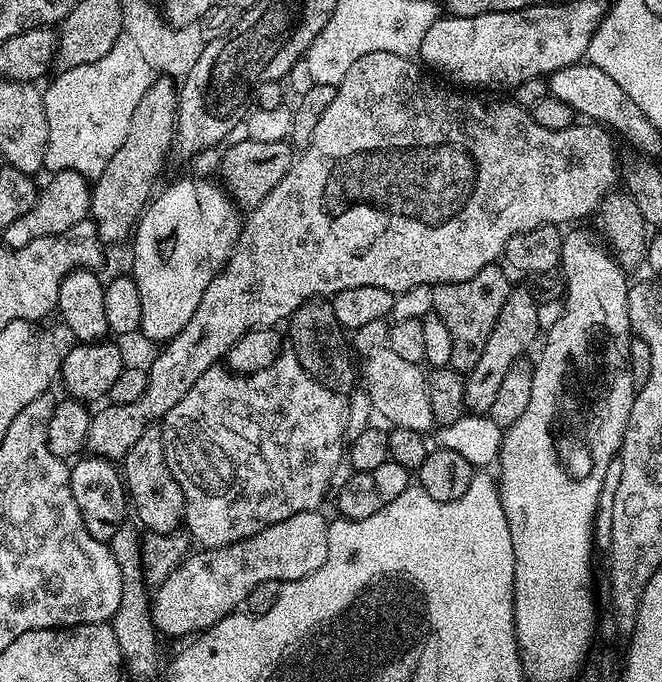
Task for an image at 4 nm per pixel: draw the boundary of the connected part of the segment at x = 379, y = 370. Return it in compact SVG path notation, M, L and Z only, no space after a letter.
M379 347L360 364L360 386L373 408L397 428L412 429L421 434L435 425L429 402L427 377L417 364L408 363L387 347Z

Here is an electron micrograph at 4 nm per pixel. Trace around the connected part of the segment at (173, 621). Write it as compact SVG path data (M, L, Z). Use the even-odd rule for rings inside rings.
M323 511L303 512L294 514L294 518L286 518L282 522L276 522L274 526L262 529L245 540L239 540L234 544L228 544L225 548L204 548L189 555L184 563L159 585L160 597L156 600L156 609L150 612L150 619L161 633L166 632L170 636L191 637L193 634L205 632L213 628L223 616L233 615L236 608L247 601L250 590L254 586L262 586L262 582L281 582L306 578L314 574L326 562L328 557L328 542L330 539L330 527L324 521Z

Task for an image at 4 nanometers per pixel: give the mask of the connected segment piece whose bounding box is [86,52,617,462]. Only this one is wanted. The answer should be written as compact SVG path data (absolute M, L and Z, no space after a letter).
M375 52L374 54L368 54L362 58L358 58L358 62L354 62L354 66L350 66L350 70L346 70L346 74L341 78L340 83L335 85L332 101L330 106L326 106L326 110L322 114L322 118L318 118L318 126L314 126L314 134L312 135L312 141L309 142L308 147L303 149L293 159L292 169L282 178L282 182L278 182L278 186L274 186L274 190L270 190L267 196L263 200L259 201L255 205L256 213L252 217L247 217L246 220L246 240L248 236L248 245L237 247L234 255L231 257L230 263L225 267L224 271L212 281L212 287L204 293L204 300L200 304L200 309L194 314L194 318L187 324L180 333L177 334L175 339L165 343L163 345L164 353L153 362L152 368L150 367L150 379L146 390L142 394L142 398L138 398L138 402L126 402L125 404L113 404L109 403L108 408L104 408L99 413L98 411L93 415L92 425L90 426L90 434L88 435L88 443L86 445L89 453L97 456L104 457L105 460L113 462L119 461L121 458L128 455L128 451L134 446L134 442L138 442L138 438L142 438L142 434L146 434L153 427L155 422L163 421L163 418L167 412L174 410L174 406L178 406L178 402L182 402L182 398L186 398L186 394L190 390L190 386L194 386L194 382L198 382L198 378L202 378L202 374L206 374L206 370L217 367L227 357L228 351L234 346L234 342L238 342L238 338L242 338L242 334L246 334L250 330L255 328L276 328L280 326L280 323L287 321L298 310L298 306L302 306L308 300L314 300L317 298L327 297L329 294L335 294L346 290L347 288L357 288L358 286L378 286L384 288L387 292L393 294L399 294L410 290L414 286L422 286L423 284L429 286L435 286L438 284L453 284L454 282L462 282L466 278L472 278L474 274L478 274L478 270L482 270L487 264L493 263L503 253L504 246L510 238L514 238L518 234L523 232L529 232L535 228L542 227L543 224L551 224L553 226L565 226L571 220L580 220L583 216L591 217L593 213L600 207L601 200L605 196L609 195L617 187L616 184L616 148L612 145L613 137L609 135L607 131L601 125L595 122L574 122L569 128L559 128L558 130L550 130L549 128L542 127L541 124L536 123L532 118L526 118L526 112L519 103L511 102L512 104L483 104L479 100L479 95L465 94L463 91L451 92L448 88L439 88L432 80L427 80L424 77L425 69L421 67L419 63L411 64L413 61L407 56L394 56L389 52Z

